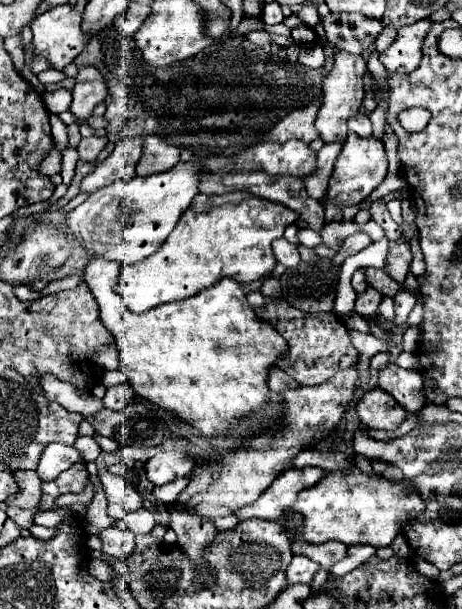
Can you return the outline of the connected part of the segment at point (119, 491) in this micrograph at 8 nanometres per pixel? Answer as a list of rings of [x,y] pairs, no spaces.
[[[101,474],[101,484],[107,494],[107,512],[115,520],[125,518],[125,514],[141,508],[141,494],[133,484],[129,484],[125,478],[115,476],[115,474]]]

